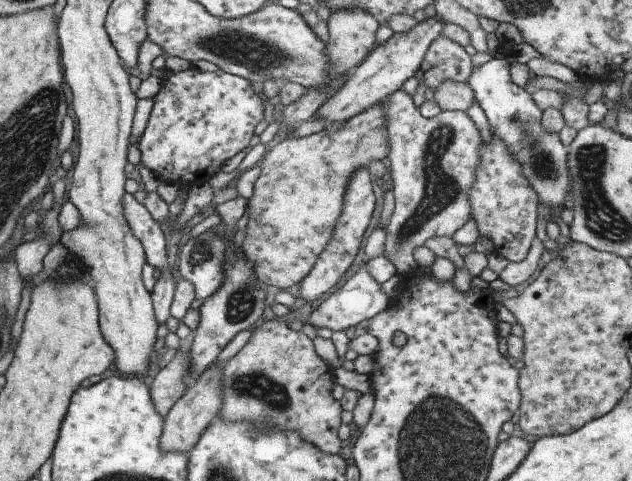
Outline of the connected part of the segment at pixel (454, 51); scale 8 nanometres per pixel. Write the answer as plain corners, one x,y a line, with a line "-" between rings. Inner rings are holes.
441,34
429,44
420,64
424,86
431,90
442,80
465,83
471,67
470,56
463,47

